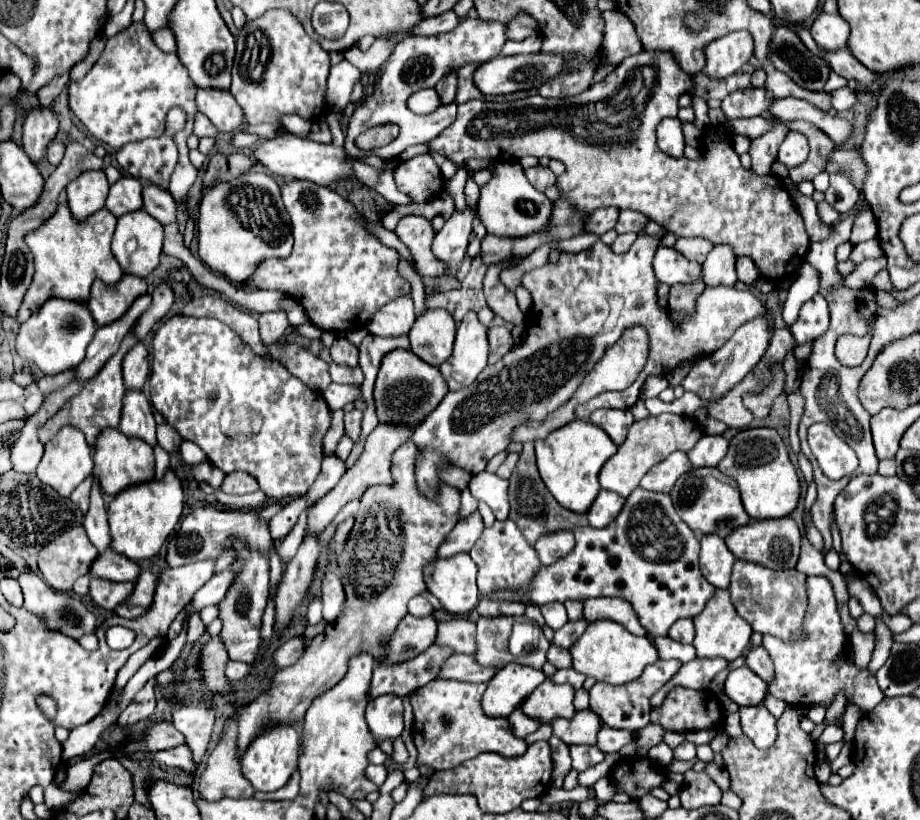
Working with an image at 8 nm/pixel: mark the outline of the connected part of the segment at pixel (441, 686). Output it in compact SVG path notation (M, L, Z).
M434 679L410 695L414 707L414 745L418 749L416 767L432 767L434 771L446 771L462 765L480 753L494 751L504 757L522 755L528 745L524 739L512 735L508 719L488 717L480 707L486 683L466 683L456 679Z

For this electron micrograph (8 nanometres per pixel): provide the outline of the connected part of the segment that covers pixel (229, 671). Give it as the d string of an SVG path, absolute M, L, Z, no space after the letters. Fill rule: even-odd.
M230 661L226 665L226 677L232 677L232 681L240 681L244 677L248 677L252 671L250 665L244 665L244 663L236 663L236 661Z

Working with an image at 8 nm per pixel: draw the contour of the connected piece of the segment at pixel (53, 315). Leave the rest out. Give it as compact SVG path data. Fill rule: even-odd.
M48 299L26 323L20 325L16 335L16 351L22 359L32 361L44 375L56 375L66 369L74 369L82 363L86 347L96 333L96 323L88 311L86 303L66 301L66 299Z

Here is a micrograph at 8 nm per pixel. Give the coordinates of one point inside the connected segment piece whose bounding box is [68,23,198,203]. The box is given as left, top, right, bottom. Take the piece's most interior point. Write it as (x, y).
(126, 96)

